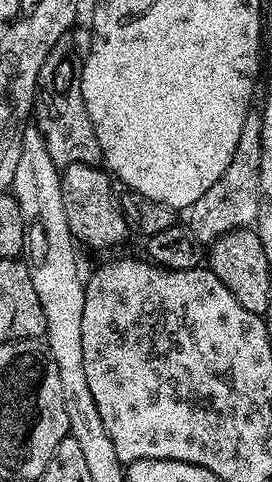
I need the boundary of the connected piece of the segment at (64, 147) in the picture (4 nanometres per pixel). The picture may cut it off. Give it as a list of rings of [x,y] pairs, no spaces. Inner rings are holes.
[[[60,45],[53,48],[49,57],[45,57],[45,65],[41,65],[41,73],[35,86],[33,121],[39,128],[41,137],[45,137],[45,149],[49,149],[49,157],[53,157],[53,161],[61,169],[78,163],[103,163],[101,145],[97,141],[93,121],[89,121],[89,109],[85,109],[85,97],[81,93],[82,72],[81,57],[75,48]]]

